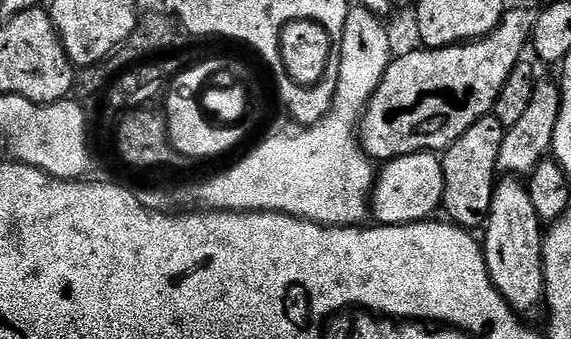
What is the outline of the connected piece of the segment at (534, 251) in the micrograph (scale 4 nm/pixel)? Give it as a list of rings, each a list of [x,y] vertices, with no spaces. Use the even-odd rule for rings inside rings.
[[[502,177],[494,184],[490,212],[484,224],[486,239],[481,240],[482,252],[492,285],[508,301],[515,313],[530,317],[533,311],[542,311],[546,298],[546,278],[542,260],[544,224],[532,206],[529,186],[518,177]]]

